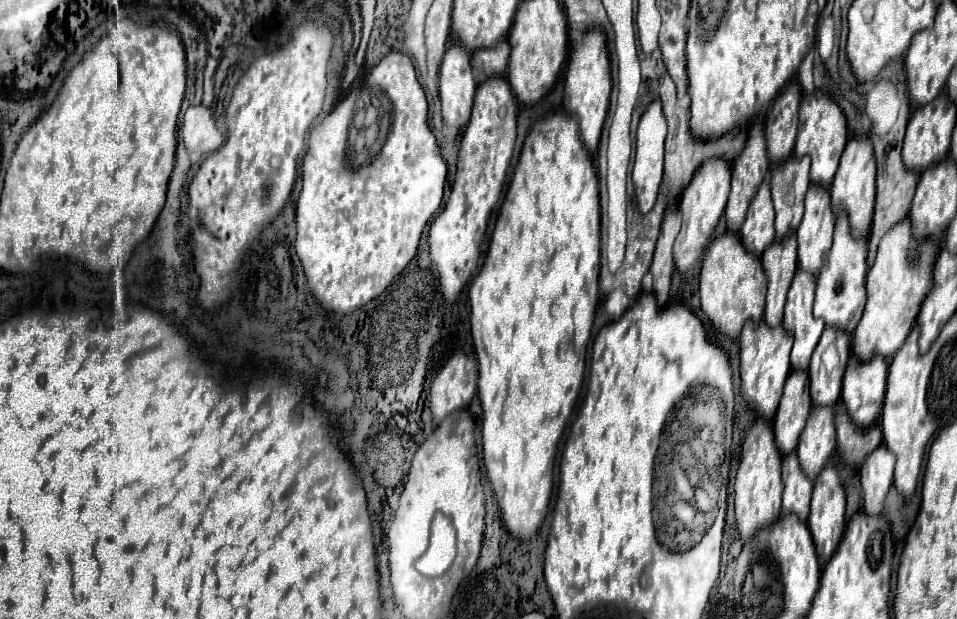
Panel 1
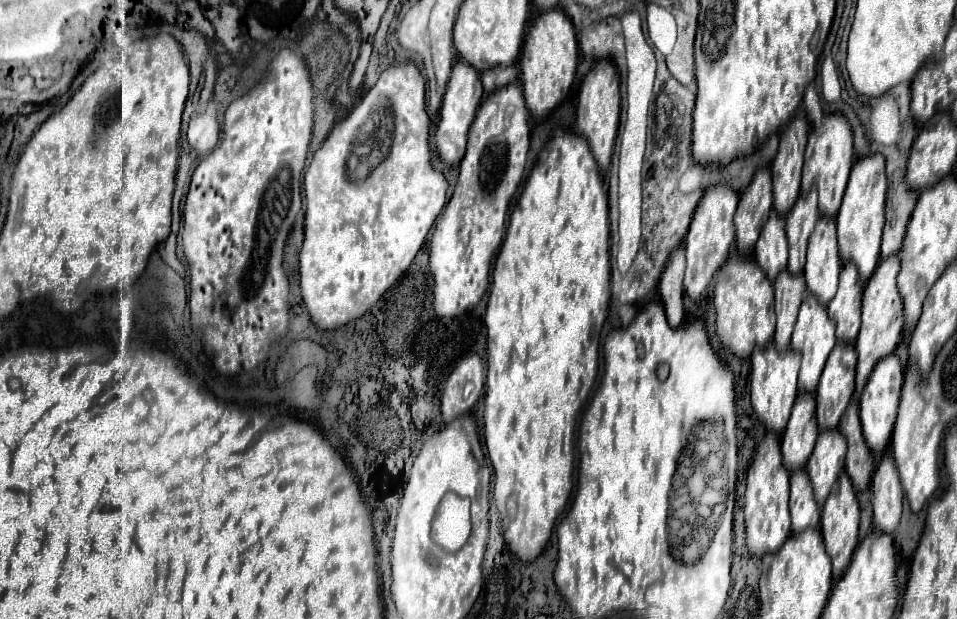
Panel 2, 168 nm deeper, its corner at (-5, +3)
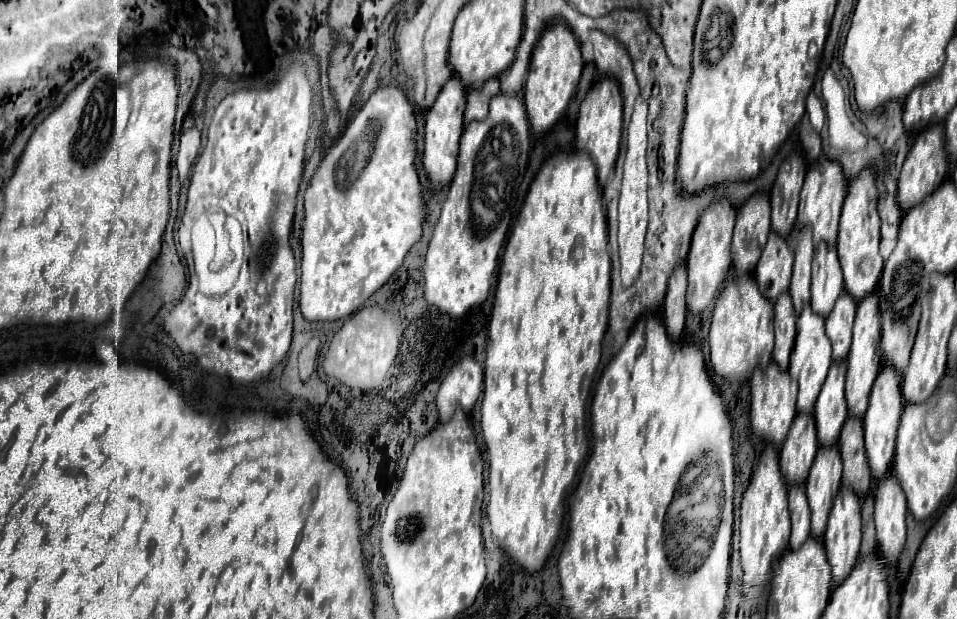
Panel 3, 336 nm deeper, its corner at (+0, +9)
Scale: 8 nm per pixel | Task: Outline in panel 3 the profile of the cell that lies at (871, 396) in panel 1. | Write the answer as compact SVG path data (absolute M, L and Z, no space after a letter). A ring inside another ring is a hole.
M884 366L874 382L874 388L870 394L870 406L868 406L868 412L864 416L866 456L868 456L868 464L870 464L874 480L882 480L882 476L886 476L886 472L890 472L890 468L892 468L894 450L896 450L896 430L898 430L900 416L902 416L902 408L904 408L900 382L902 382L902 378L898 378L894 368Z

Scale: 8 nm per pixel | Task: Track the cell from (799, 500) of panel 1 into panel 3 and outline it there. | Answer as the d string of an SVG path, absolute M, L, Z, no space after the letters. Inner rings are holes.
M790 488L788 502L790 502L790 518L792 518L790 548L800 548L800 544L804 544L804 540L810 536L810 508L804 488Z

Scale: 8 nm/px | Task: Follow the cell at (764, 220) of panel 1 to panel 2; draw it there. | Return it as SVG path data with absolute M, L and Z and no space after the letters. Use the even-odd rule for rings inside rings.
M771 210L767 226L763 226L763 232L759 234L759 242L755 244L755 260L769 280L773 280L777 272L787 266L785 218L777 210Z

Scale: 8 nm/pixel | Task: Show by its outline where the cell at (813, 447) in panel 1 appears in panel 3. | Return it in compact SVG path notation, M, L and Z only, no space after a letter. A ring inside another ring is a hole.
M836 446L820 448L814 458L810 476L806 480L806 496L812 512L812 536L822 538L826 530L826 520L830 514L830 504L838 494L842 478L842 460Z

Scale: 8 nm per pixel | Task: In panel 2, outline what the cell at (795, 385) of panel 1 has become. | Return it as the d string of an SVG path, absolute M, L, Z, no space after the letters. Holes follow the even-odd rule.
M799 394L787 422L787 430L781 434L783 464L793 472L807 464L819 428L815 422L815 394Z

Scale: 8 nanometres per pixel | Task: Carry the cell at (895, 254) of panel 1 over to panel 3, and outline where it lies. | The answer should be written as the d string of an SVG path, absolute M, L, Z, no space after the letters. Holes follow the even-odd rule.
M870 294L862 302L858 302L856 322L854 322L854 336L852 336L852 348L846 358L846 400L848 400L848 412L852 416L864 418L868 408L868 396L872 390L872 384L882 368L882 350L880 350L880 312L878 312L878 296Z

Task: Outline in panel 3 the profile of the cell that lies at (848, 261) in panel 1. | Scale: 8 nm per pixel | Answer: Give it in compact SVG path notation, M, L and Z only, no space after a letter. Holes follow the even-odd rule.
M846 292L840 294L834 310L826 318L826 334L832 342L832 360L846 360L852 342L852 324L856 316L856 300Z

